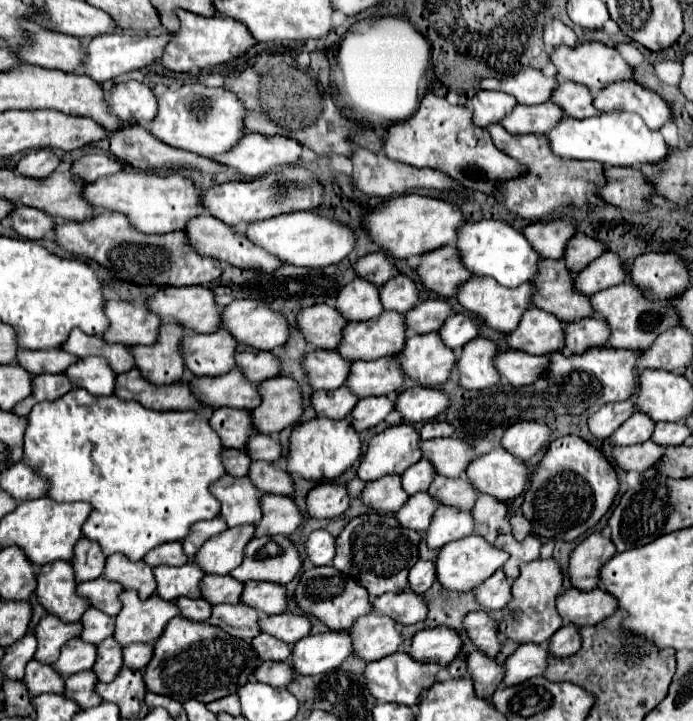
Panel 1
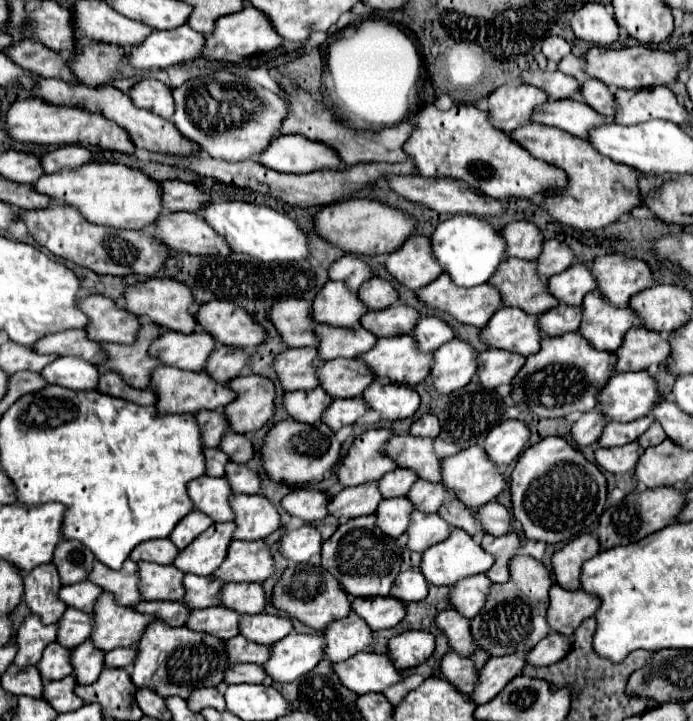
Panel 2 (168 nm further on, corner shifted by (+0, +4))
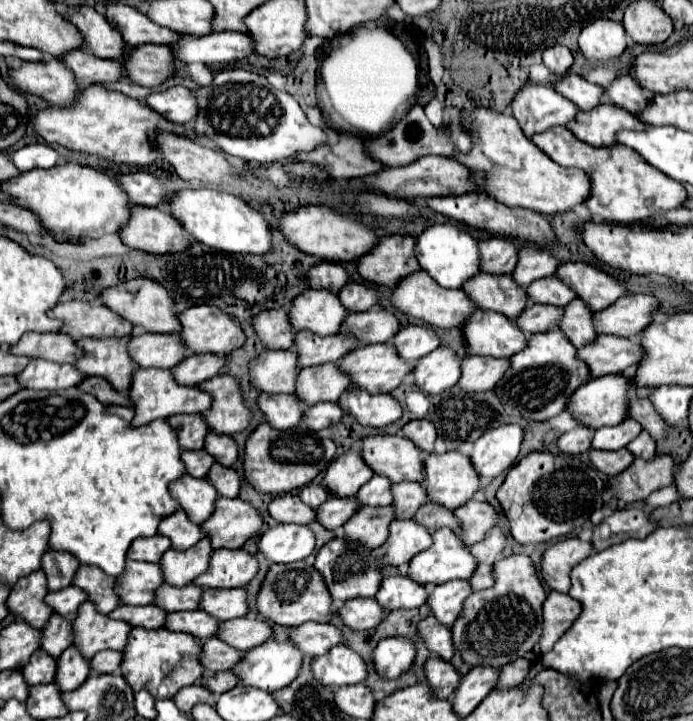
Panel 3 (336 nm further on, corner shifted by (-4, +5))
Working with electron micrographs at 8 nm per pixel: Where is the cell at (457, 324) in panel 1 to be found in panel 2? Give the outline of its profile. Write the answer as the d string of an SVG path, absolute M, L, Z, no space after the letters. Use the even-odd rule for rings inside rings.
M425 316L419 320L419 324L415 326L415 332L413 332L417 344L421 350L427 350L427 352L435 352L441 344L449 342L455 338L455 332L453 328L441 320L439 316Z

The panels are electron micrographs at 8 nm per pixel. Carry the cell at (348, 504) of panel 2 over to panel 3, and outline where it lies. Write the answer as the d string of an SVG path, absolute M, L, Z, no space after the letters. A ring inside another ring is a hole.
M329 497L325 503L321 503L315 513L317 513L317 521L329 529L329 531L337 531L339 527L343 527L343 523L347 519L351 519L351 515L359 509L359 503L355 503L355 497L347 497L347 499L339 499L339 497Z

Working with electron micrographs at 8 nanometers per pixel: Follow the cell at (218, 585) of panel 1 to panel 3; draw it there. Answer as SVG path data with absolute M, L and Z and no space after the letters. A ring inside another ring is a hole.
M163 583L157 591L155 591L155 599L153 605L157 605L159 609L171 613L171 611L193 611L199 607L199 599L201 599L203 589L189 583L185 587L171 587L167 583Z

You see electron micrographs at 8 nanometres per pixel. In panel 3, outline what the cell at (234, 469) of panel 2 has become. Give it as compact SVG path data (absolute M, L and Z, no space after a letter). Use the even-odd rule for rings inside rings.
M219 463L211 465L209 473L207 473L207 481L219 491L219 495L223 497L237 497L239 495L239 475L229 469L229 467L223 467Z

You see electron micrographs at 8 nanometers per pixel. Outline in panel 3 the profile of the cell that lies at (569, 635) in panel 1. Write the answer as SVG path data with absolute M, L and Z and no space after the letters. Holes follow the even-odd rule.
M517 659L515 663L509 663L507 667L503 667L499 671L495 689L511 689L511 687L519 685L527 677L529 669L531 669L531 663L527 659Z

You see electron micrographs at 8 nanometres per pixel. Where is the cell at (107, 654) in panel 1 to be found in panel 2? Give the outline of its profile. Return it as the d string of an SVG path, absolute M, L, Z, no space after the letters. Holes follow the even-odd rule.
M91 640L73 650L71 664L75 664L75 678L79 684L93 684L105 668L105 652L95 648Z

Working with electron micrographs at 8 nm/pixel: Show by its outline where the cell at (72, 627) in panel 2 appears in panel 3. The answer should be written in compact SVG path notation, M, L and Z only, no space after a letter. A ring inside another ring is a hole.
M51 615L41 629L41 649L53 657L59 657L63 649L71 645L71 623L61 615Z

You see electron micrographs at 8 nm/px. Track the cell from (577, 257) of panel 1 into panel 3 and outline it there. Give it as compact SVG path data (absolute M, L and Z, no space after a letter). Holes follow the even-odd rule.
M523 245L519 249L517 265L511 277L519 287L529 287L533 281L553 275L557 267L559 267L559 261L547 249L541 249L535 245Z

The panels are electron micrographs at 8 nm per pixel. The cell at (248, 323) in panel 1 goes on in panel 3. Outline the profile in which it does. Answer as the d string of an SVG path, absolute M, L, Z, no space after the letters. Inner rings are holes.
M199 305L177 313L177 317L181 323L181 343L191 353L227 355L245 343L241 327L217 307Z

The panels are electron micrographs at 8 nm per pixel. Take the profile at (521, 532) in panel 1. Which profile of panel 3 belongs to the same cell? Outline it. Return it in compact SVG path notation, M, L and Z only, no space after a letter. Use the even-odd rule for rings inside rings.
M469 499L465 505L457 507L453 513L461 521L459 537L467 547L483 539L485 533L493 529L497 523L495 509L487 501L481 501L481 499Z

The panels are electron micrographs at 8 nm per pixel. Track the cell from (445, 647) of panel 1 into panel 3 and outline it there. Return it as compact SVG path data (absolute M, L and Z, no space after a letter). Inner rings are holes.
M403 637L381 639L373 651L373 669L381 679L397 679L411 667L415 659L415 645Z

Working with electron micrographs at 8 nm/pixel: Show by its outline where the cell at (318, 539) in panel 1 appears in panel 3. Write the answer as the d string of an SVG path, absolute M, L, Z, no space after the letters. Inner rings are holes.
M275 525L259 535L257 547L271 563L293 563L311 555L315 537L305 525Z

